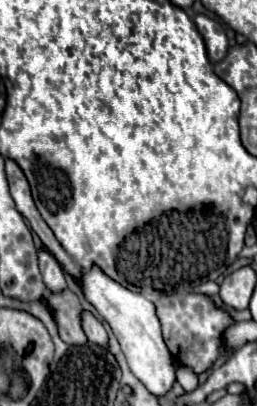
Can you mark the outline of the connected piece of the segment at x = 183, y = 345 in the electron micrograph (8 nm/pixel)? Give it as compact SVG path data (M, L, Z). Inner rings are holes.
M180 295L180 297L162 297L156 301L158 319L162 323L164 341L174 359L184 365L190 365L198 375L206 371L218 357L218 345L222 343L222 331L232 325L228 313L214 307L214 303L206 295Z

